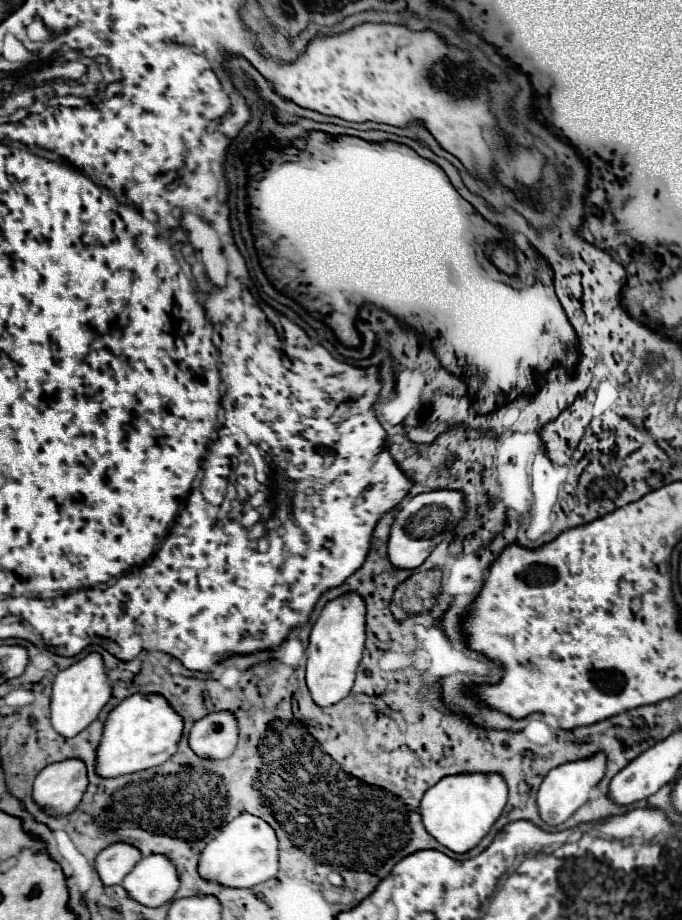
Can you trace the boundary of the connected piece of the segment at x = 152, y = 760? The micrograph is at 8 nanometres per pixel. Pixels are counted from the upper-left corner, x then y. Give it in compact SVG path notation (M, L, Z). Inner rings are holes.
M133 694L125 698L107 718L103 738L97 750L97 774L113 778L159 766L169 760L183 736L183 716L165 700L163 694Z

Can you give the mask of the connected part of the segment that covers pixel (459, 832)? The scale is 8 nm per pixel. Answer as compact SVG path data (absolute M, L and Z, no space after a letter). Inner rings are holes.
M461 772L443 776L435 786L431 786L421 800L421 816L425 830L437 838L445 848L463 854L479 844L479 840L491 830L493 822L499 818L507 802L507 784L499 772L479 774Z

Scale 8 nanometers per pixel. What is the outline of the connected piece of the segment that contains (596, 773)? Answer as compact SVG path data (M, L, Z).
M595 752L589 758L565 762L561 766L553 768L545 776L545 780L543 780L541 788L539 788L539 794L537 794L537 804L539 804L541 818L551 826L557 826L557 824L565 822L583 802L587 802L589 792L601 782L605 772L607 772L607 756L603 752Z

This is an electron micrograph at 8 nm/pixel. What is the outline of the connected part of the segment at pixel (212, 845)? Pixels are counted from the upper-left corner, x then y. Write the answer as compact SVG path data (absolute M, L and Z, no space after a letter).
M239 814L231 820L217 838L213 838L201 852L199 872L203 878L221 882L223 886L233 888L251 888L259 882L273 878L279 870L279 838L275 830L259 816Z

